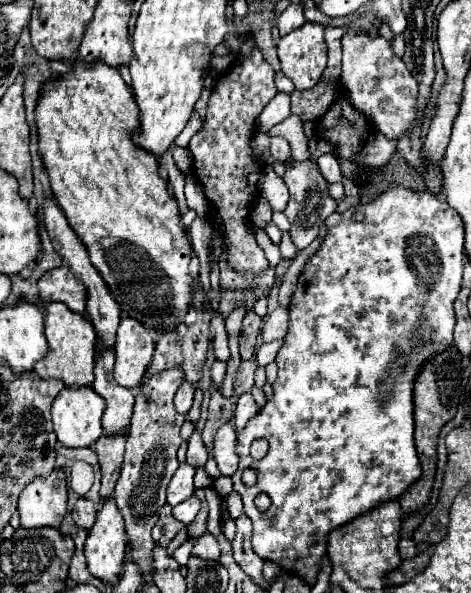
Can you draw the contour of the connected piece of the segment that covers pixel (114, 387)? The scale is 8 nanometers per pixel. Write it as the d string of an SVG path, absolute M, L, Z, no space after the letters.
M104 348L104 352L96 352L94 376L96 380L92 388L106 400L106 410L102 416L104 432L108 436L126 432L132 418L134 394L114 380L114 348Z

